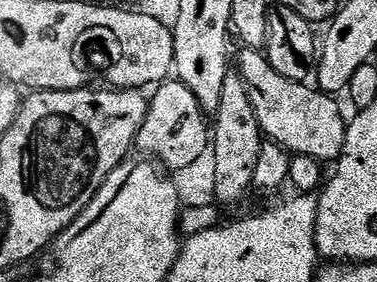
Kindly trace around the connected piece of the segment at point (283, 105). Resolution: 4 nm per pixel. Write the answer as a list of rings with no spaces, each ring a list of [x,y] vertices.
[[[245,48],[241,52],[239,73],[251,96],[262,135],[270,142],[278,142],[290,155],[311,156],[323,164],[336,163],[345,147],[347,129],[338,99],[312,85],[279,76],[260,49]]]

